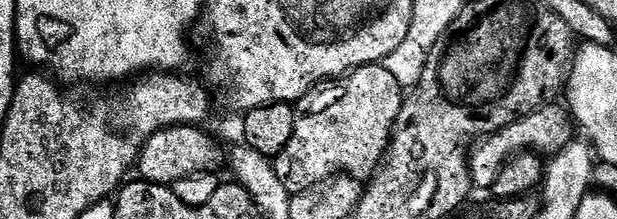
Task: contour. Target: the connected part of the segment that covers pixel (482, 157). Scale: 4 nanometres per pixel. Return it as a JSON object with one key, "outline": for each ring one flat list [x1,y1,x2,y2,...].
{"outline":[[557,106,543,107,537,112,527,114,521,120,517,120,511,126,494,132,492,136,486,136,480,141,477,149,468,153,469,177,473,179,473,188,492,189,493,183,499,178,504,166,518,153,556,154,564,150,571,141,569,135,570,121,567,119,567,112,564,107]]}

